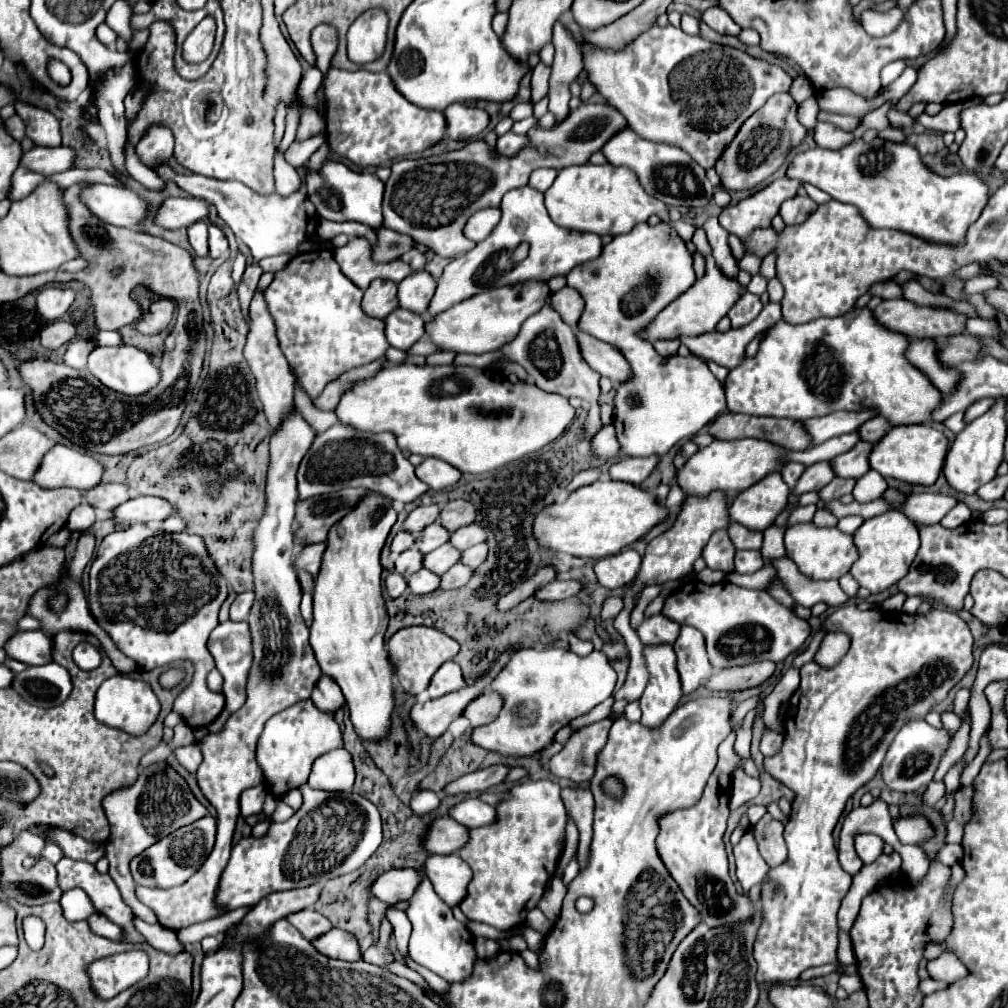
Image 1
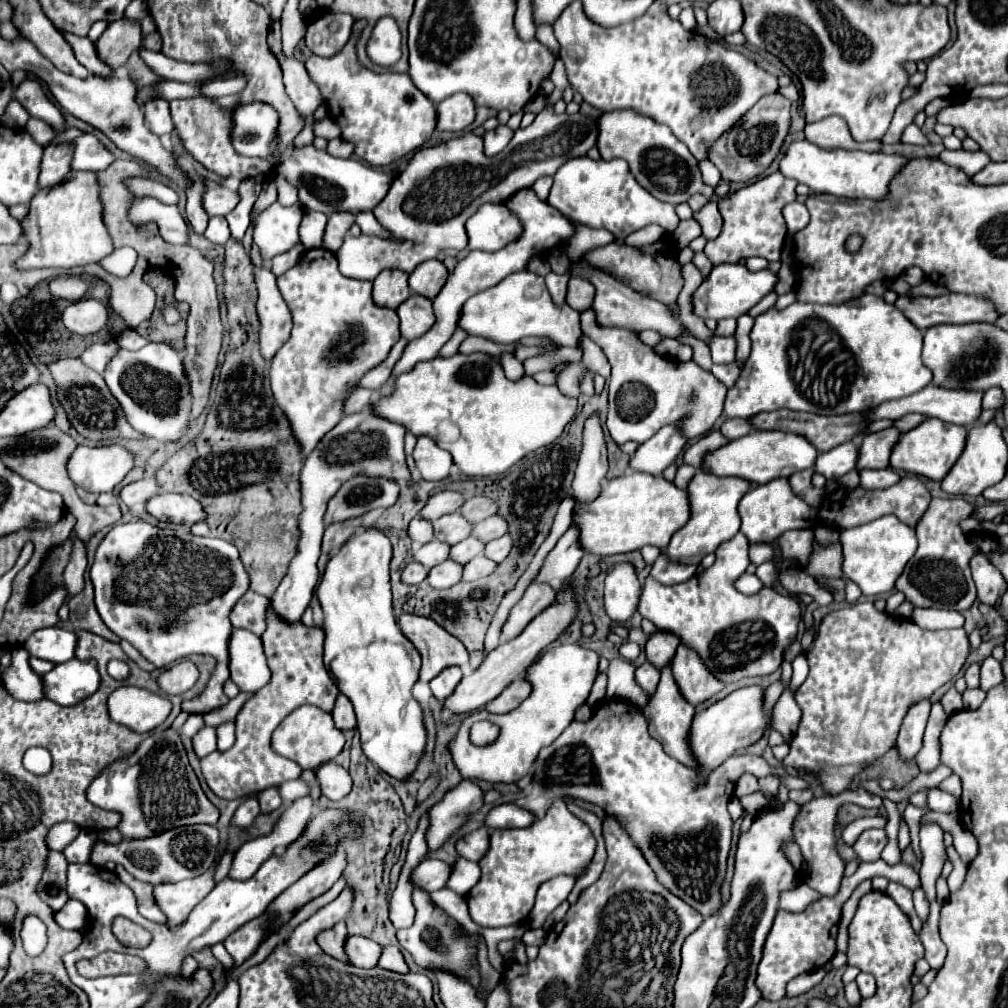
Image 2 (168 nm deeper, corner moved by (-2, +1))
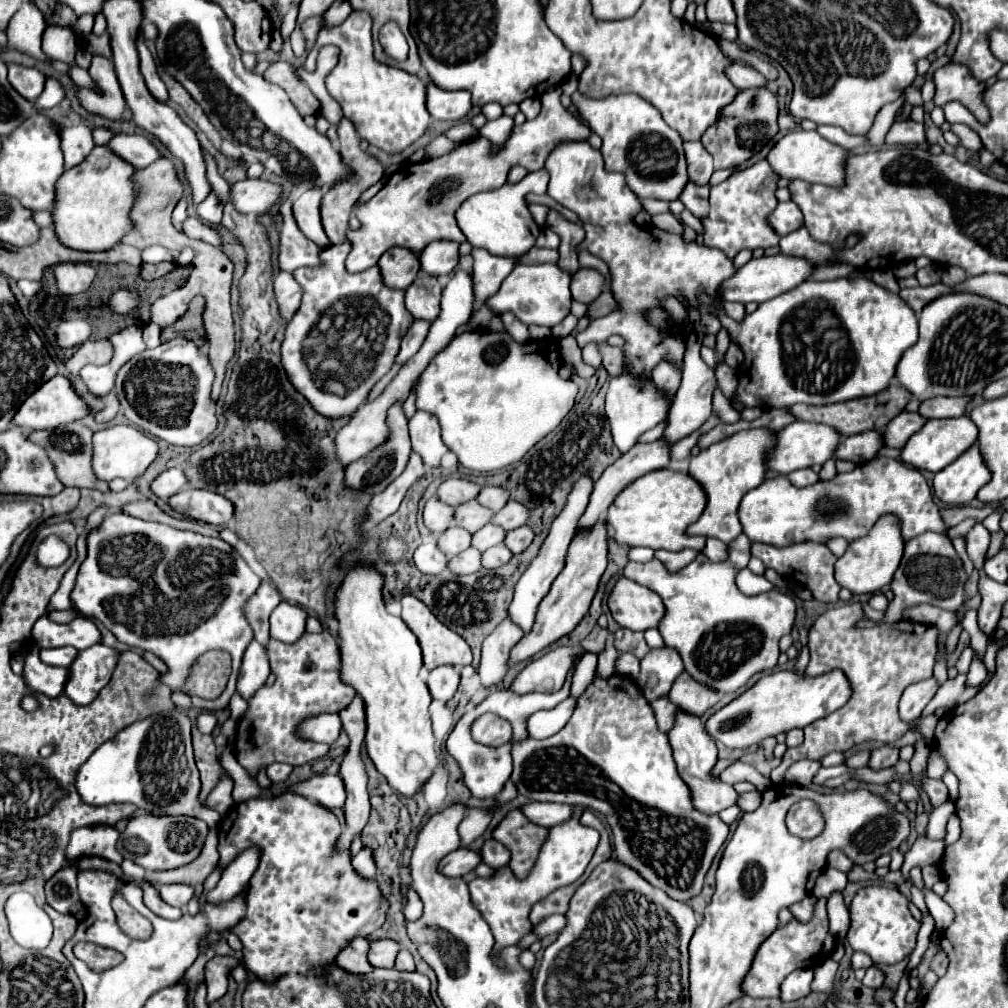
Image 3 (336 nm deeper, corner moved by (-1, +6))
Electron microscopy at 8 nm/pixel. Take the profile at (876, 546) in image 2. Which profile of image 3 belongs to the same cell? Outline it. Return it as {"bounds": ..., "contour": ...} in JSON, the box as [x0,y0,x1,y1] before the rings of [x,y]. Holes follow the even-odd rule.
{"bounds":[835,515,903,593],"contour":[[[895,515],[879,517],[879,521],[873,525],[873,529],[865,535],[849,543],[843,557],[835,563],[835,577],[841,587],[847,587],[851,593],[875,593],[891,583],[897,565],[903,557],[903,537],[901,537],[901,521],[897,521]]]}

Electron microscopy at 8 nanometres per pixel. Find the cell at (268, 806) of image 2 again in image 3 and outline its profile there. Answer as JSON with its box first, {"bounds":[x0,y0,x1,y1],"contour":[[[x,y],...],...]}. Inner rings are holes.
{"bounds":[265,763,293,783],"contour":[[[273,763],[265,771],[267,771],[267,777],[271,779],[271,783],[279,783],[279,781],[287,781],[289,773],[293,771],[293,767],[289,767],[285,763]]]}

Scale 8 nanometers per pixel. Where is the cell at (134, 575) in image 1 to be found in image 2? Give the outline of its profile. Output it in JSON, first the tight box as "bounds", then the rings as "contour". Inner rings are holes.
{"bounds":[90,522,250,714],"contour":[[[128,522],[116,524],[100,542],[94,564],[90,568],[90,580],[94,584],[96,608],[104,624],[122,640],[128,640],[146,660],[150,660],[156,668],[182,660],[192,654],[210,654],[218,658],[212,680],[200,698],[184,700],[182,710],[190,714],[206,714],[218,706],[228,702],[224,694],[224,684],[230,678],[230,632],[234,626],[230,624],[230,610],[234,604],[246,594],[250,588],[250,576],[242,566],[238,550],[220,538],[202,538],[194,536],[182,528],[156,528],[148,522]]]}

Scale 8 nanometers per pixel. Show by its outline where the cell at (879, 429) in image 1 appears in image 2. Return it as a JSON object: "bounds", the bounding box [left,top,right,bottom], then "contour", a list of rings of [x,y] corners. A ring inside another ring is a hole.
{"bounds":[894,414,926,432],"contour":[[[906,414],[906,416],[902,416],[900,420],[896,420],[894,426],[896,426],[900,432],[908,432],[908,430],[916,428],[922,420],[926,420],[924,414]]]}

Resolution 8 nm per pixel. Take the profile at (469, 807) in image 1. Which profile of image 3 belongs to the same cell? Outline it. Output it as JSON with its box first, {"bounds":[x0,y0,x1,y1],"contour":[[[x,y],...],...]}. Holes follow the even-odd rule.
{"bounds":[519,803,571,827],"contour":[[[525,803],[519,807],[519,811],[535,825],[541,827],[549,827],[559,823],[561,819],[571,815],[571,807],[569,805],[559,805],[559,803]]]}

